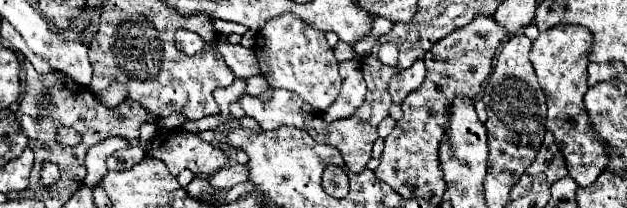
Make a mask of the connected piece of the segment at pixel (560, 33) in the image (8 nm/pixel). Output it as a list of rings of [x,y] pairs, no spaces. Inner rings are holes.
[[[555,25],[543,31],[531,49],[531,63],[535,67],[541,89],[547,97],[547,129],[553,131],[569,167],[569,175],[579,183],[579,187],[589,187],[597,175],[607,167],[607,153],[599,139],[595,139],[589,129],[589,117],[583,105],[587,93],[587,65],[593,35],[585,27],[575,25]]]

